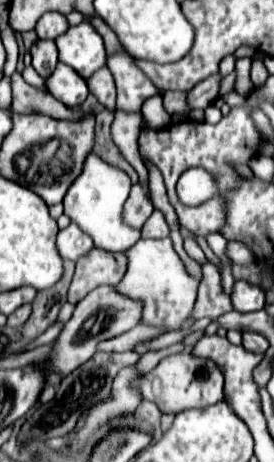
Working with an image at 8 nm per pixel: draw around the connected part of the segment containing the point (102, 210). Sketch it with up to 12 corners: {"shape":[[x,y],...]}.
{"shape":[[95,154],[63,200],[97,248],[129,250],[121,222],[131,180]]}

